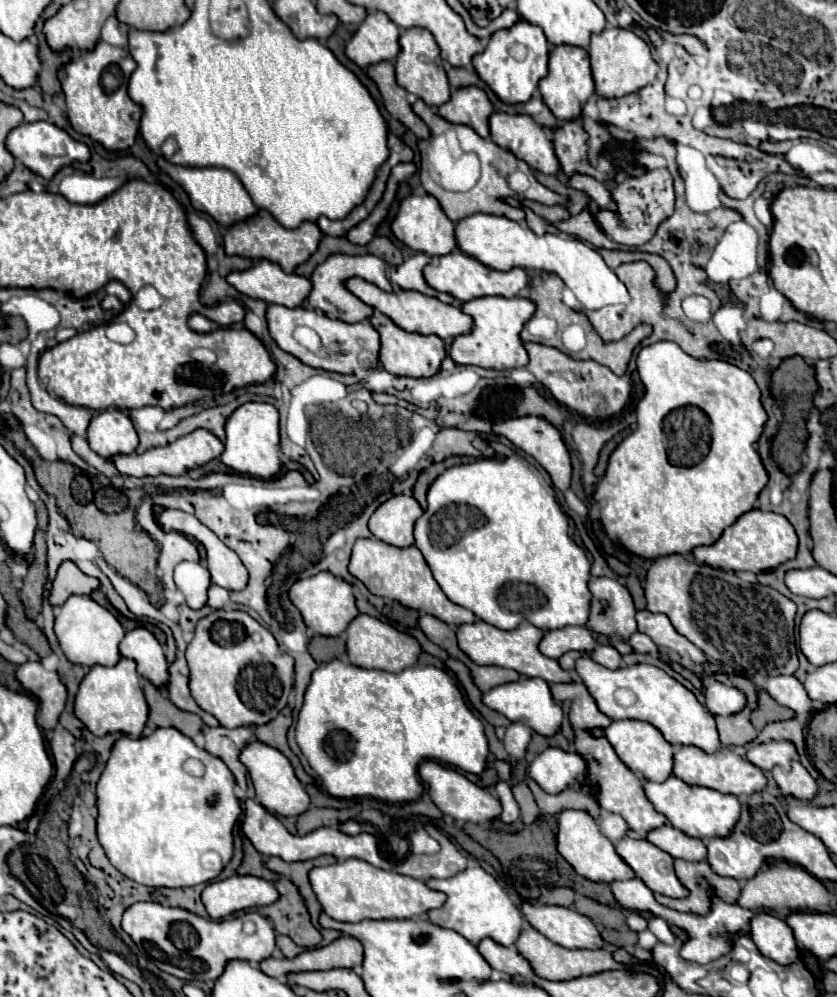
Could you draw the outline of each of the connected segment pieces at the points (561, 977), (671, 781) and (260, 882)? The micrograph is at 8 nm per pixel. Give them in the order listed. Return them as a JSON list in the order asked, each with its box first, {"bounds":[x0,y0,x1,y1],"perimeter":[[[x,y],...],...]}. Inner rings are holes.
[{"bounds":[516,929,624,981],"perimeter":[[[536,929],[520,931],[520,937],[516,941],[516,949],[520,949],[520,953],[524,953],[524,957],[528,957],[528,961],[532,961],[534,973],[548,979],[548,981],[572,981],[572,979],[578,979],[584,975],[596,975],[600,971],[624,967],[624,965],[616,963],[612,959],[612,955],[604,949],[594,949],[594,951],[590,951],[590,949],[566,949],[566,947],[552,943],[548,937],[544,937]]]},{"bounds":[644,777,742,839],"perimeter":[[[668,777],[662,783],[644,783],[644,793],[648,801],[654,805],[658,813],[662,813],[670,825],[696,839],[712,839],[712,837],[728,837],[734,831],[734,825],[740,819],[742,807],[734,795],[722,795],[704,787],[690,787],[676,777]]]},{"bounds":[202,875,280,919],"perimeter":[[[232,875],[206,885],[202,891],[202,901],[212,919],[222,919],[250,907],[270,905],[276,897],[280,895],[270,881],[252,875]]]}]

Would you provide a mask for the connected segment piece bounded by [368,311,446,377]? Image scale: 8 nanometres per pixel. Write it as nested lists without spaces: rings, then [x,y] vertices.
[[[374,311],[368,319],[372,327],[380,333],[382,349],[380,349],[380,365],[392,373],[392,375],[404,375],[404,377],[432,377],[440,369],[440,361],[446,357],[444,341],[436,335],[420,335],[420,333],[408,333],[394,325],[392,319],[382,315],[380,311]]]

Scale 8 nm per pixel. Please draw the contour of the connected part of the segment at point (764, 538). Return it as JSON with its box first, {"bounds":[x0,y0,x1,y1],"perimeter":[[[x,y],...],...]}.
{"bounds":[692,509,798,573],"perimeter":[[[752,509],[752,511],[744,513],[734,525],[724,529],[722,537],[714,545],[696,547],[692,553],[694,553],[696,561],[706,563],[710,567],[762,573],[762,571],[776,569],[778,565],[794,559],[796,549],[798,549],[798,535],[796,535],[792,523],[784,515]]]}

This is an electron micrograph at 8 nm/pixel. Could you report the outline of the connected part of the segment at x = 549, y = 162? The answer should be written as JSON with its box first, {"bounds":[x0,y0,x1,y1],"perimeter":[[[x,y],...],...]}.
{"bounds":[489,113,556,175],"perimeter":[[[494,113],[489,119],[489,129],[490,137],[498,147],[520,157],[544,175],[556,173],[552,141],[546,137],[544,127],[536,125],[530,115]]]}

